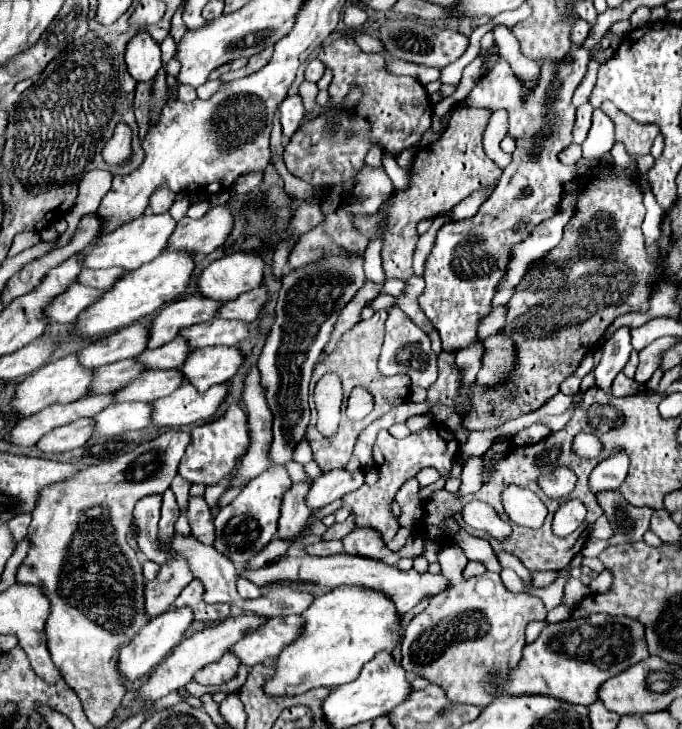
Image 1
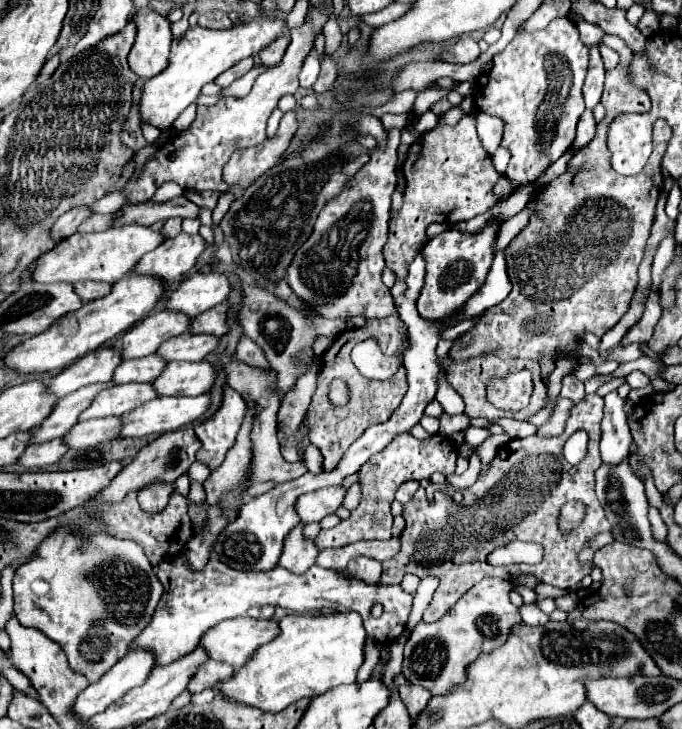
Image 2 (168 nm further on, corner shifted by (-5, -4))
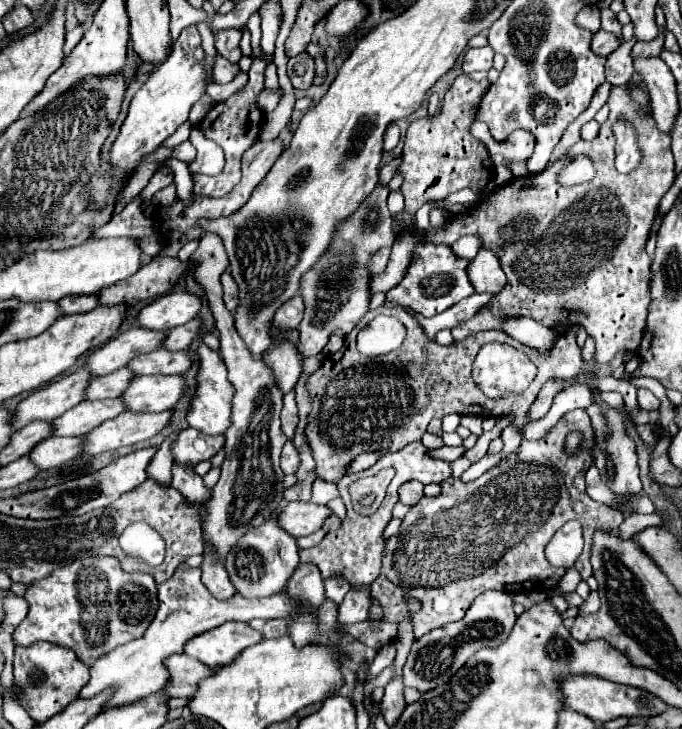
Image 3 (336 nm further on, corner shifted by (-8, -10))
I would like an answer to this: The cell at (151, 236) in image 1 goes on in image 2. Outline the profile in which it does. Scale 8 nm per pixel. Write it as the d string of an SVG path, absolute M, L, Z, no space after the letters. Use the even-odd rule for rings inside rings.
M125 224L109 228L105 232L89 232L89 234L77 232L69 238L63 238L53 250L47 250L35 260L31 280L41 284L57 284L57 282L75 284L79 280L115 284L133 270L133 266L141 260L143 254L155 250L161 242L163 242L161 232L153 232L151 228L141 224Z

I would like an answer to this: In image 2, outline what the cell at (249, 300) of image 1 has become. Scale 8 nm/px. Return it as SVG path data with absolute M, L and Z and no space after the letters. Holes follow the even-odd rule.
M227 304L213 306L213 310L205 310L205 314L199 314L195 318L191 318L191 322L189 322L189 334L223 336L225 332L229 332Z

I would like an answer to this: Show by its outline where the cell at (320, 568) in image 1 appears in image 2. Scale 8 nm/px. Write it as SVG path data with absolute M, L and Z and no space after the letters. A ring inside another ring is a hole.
M171 556L157 568L157 578L163 584L163 596L155 608L155 614L149 626L131 642L131 650L149 650L155 658L155 666L171 664L181 656L193 652L205 630L219 624L227 618L237 618L247 614L255 620L271 620L275 616L275 608L285 608L293 612L359 612L367 630L367 636L377 640L379 644L391 644L407 624L407 616L411 612L413 596L403 592L401 586L379 586L365 584L355 578L347 578L345 574L325 570L313 566L305 574L293 574L281 566L275 566L269 572L243 572L233 570L227 564L211 558L203 570L193 570L185 556ZM169 562L177 562L177 568L169 572ZM379 602L383 604L383 614L379 618L371 616L371 606Z

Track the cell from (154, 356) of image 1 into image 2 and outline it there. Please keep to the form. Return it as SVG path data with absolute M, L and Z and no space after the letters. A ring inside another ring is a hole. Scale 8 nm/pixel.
M151 354L149 358L137 358L137 360L123 360L111 382L115 386L119 384L129 384L129 382L149 382L151 378L157 378L161 374L161 370L165 368L165 360L159 358L157 354Z

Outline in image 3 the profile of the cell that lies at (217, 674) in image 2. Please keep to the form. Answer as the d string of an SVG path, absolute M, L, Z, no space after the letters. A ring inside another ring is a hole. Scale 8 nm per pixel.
M174 654L166 660L166 668L170 672L170 680L166 684L166 692L172 698L192 698L198 690L200 680L212 676L216 668L210 668L186 654Z

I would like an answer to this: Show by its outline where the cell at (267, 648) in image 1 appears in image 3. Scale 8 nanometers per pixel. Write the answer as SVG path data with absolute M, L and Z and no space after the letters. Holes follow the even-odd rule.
M228 622L228 624L222 624L220 628L208 630L200 636L192 638L184 650L188 656L200 660L206 666L222 668L222 666L228 666L230 662L234 662L244 648L254 646L262 640L264 640L264 636L260 632L256 632L250 624Z

